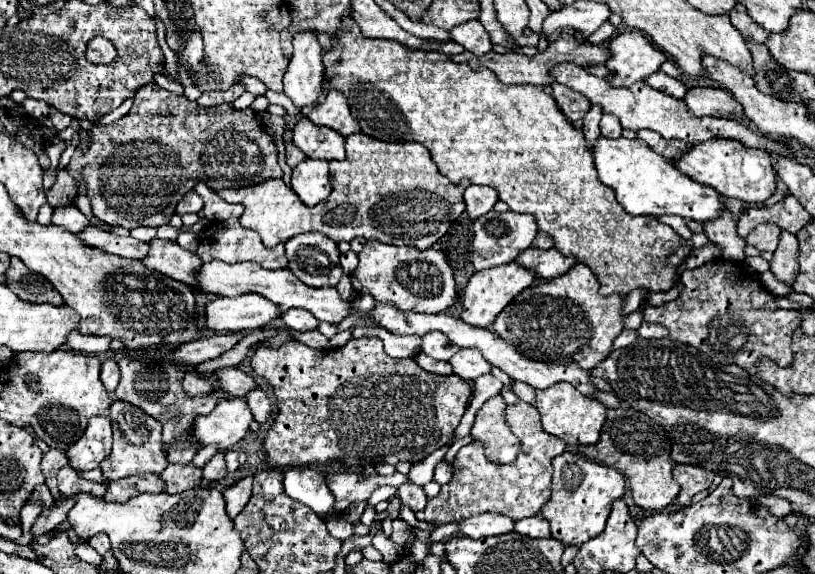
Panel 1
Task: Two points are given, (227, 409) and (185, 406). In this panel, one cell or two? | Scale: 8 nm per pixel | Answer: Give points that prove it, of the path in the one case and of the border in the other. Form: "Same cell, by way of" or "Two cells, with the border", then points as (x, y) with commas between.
Two cells, with the border (201, 447), (193, 445), (193, 443), (181, 445), (180, 441), (191, 434), (194, 420), (198, 416), (207, 416), (210, 412), (213, 412), (221, 398)

